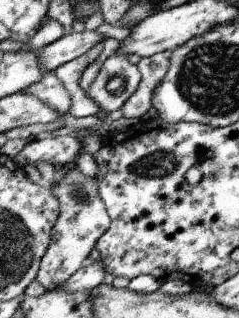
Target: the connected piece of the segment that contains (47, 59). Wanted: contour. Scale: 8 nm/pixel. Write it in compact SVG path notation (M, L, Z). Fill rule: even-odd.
M83 30L79 34L66 34L40 48L37 51L37 62L41 62L41 70L52 73L57 66L82 56L95 44L103 44L105 40L107 40L105 36L96 30Z

